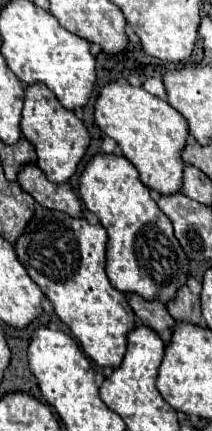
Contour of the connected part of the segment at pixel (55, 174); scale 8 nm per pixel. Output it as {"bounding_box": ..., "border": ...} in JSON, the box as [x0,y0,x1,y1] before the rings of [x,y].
{"bounding_box":[22,83,90,183],"border":[[[42,83],[36,87],[26,87],[26,99],[24,99],[24,111],[22,111],[22,133],[24,137],[34,145],[38,153],[38,167],[52,183],[68,183],[70,177],[76,173],[78,163],[82,161],[88,145],[90,135],[82,121],[72,111],[64,111],[60,107],[56,95],[48,91]]]}

